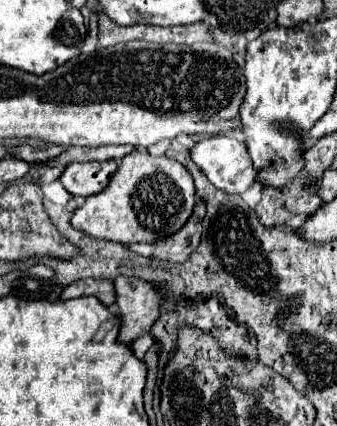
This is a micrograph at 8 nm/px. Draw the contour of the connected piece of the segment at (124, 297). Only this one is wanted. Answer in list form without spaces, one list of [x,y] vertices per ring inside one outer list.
[[[125,276],[113,280],[113,288],[121,318],[121,330],[117,340],[123,344],[131,344],[135,338],[151,330],[153,322],[159,316],[161,298],[149,282],[129,280]]]

